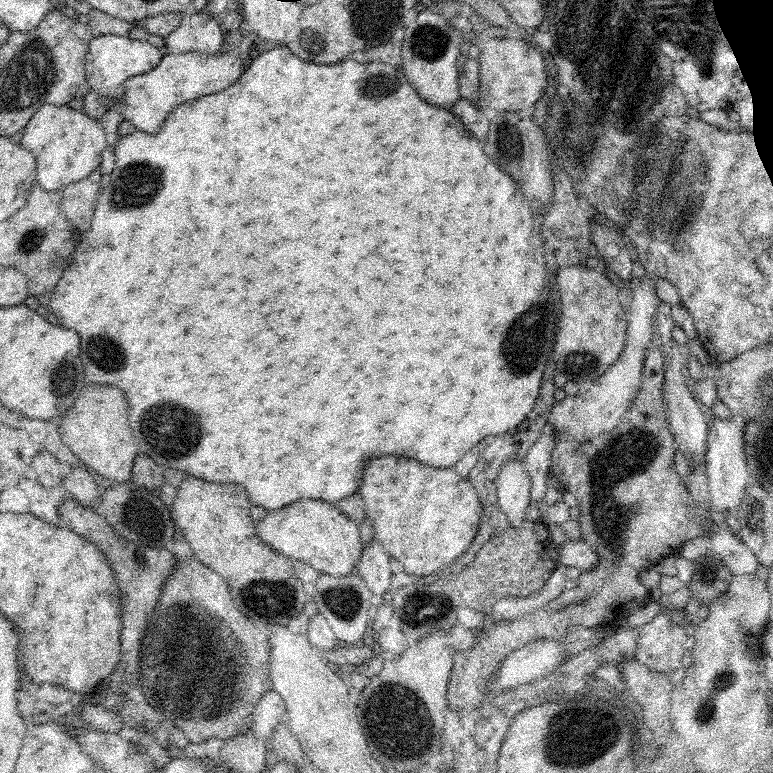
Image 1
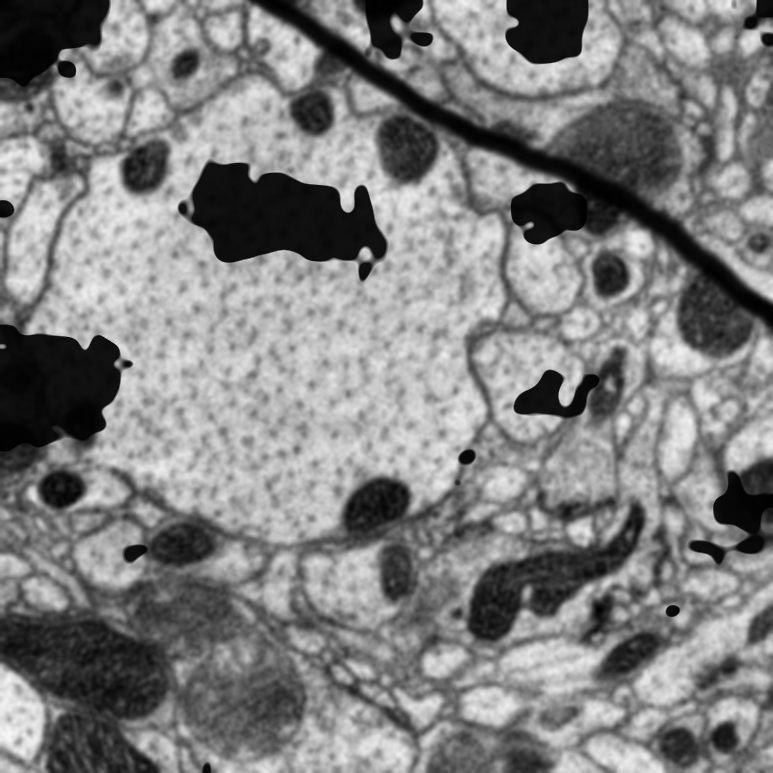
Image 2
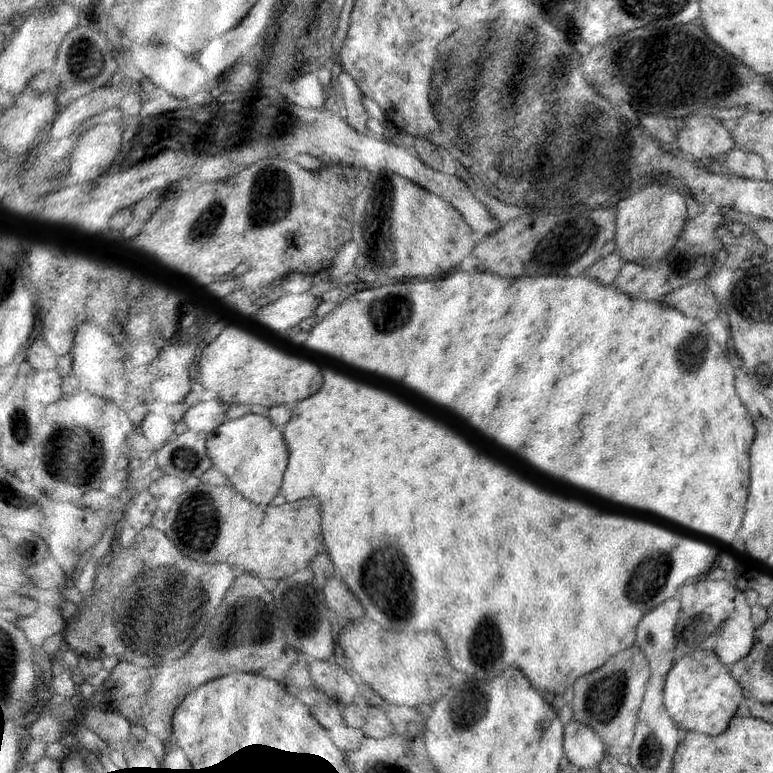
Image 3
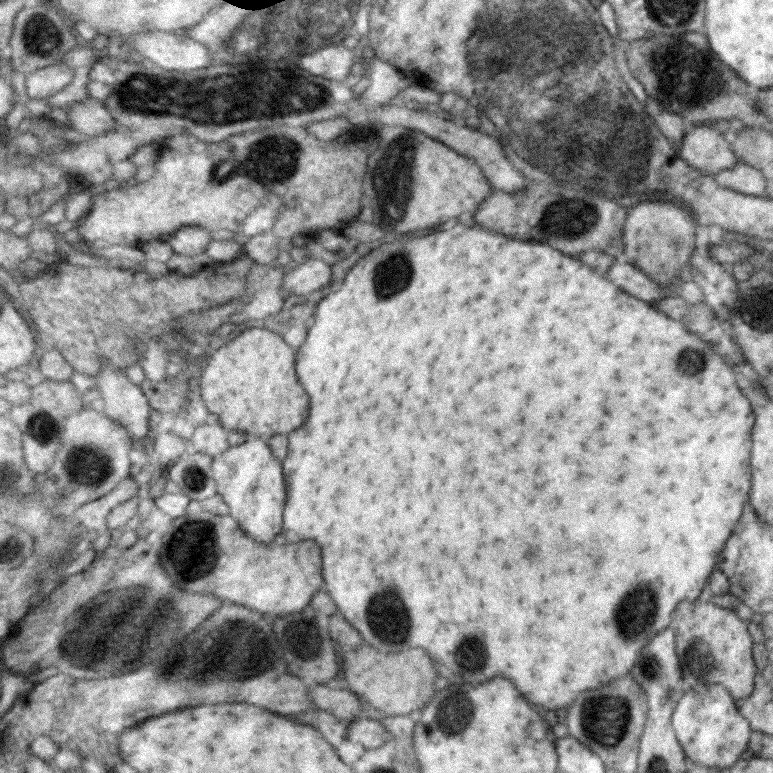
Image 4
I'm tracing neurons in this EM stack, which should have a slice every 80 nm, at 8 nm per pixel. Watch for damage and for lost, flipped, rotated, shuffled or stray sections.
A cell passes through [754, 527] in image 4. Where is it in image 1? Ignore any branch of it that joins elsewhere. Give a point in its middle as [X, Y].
[111, 60]

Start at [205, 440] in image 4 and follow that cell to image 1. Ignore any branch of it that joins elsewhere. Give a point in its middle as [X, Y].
[373, 568]

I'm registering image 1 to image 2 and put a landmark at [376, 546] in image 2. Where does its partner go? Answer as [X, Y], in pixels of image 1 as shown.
[556, 342]

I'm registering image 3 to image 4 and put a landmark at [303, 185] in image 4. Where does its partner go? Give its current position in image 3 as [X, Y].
[296, 218]

